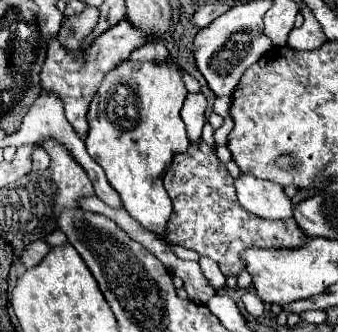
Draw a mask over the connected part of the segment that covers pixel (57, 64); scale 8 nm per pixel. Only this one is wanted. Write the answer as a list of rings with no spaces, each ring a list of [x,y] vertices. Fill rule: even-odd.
[[[122,19],[118,25],[110,27],[106,33],[102,33],[94,45],[84,53],[84,59],[80,61],[72,51],[66,51],[56,35],[52,35],[48,39],[48,57],[42,65],[40,71],[40,85],[42,85],[42,93],[54,93],[62,99],[64,103],[64,115],[70,121],[70,125],[74,127],[74,131],[78,133],[80,139],[86,137],[88,125],[86,125],[86,107],[90,105],[90,97],[94,97],[94,93],[98,91],[98,85],[102,81],[102,77],[112,69],[112,65],[118,65],[120,61],[128,59],[130,53],[140,47],[140,43],[144,43],[148,31],[134,27],[128,19]]]

